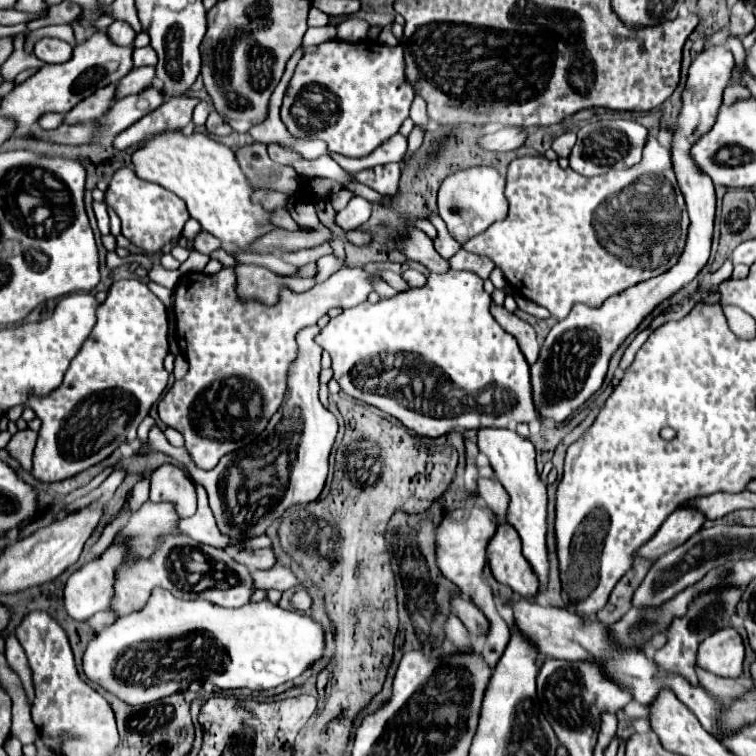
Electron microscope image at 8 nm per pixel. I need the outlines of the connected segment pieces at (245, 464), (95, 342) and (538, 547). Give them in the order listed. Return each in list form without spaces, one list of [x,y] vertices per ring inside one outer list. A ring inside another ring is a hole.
[[[311,325],[311,327],[303,327],[297,333],[297,359],[291,363],[289,367],[289,379],[287,379],[287,391],[285,391],[285,399],[281,409],[273,415],[273,419],[269,421],[267,429],[257,437],[257,443],[251,443],[239,451],[233,451],[229,455],[225,455],[217,467],[213,467],[211,471],[203,471],[199,467],[193,465],[193,461],[187,457],[185,449],[175,449],[167,443],[163,431],[159,427],[153,427],[149,431],[149,443],[143,449],[139,449],[139,455],[147,455],[149,451],[161,451],[165,455],[171,455],[175,459],[179,459],[181,463],[185,463],[193,475],[193,479],[197,483],[201,483],[209,495],[209,507],[215,513],[215,521],[221,533],[233,537],[233,541],[241,541],[253,535],[263,535],[265,529],[273,523],[273,519],[277,519],[279,515],[283,515],[283,511],[293,505],[293,503],[307,503],[307,501],[315,501],[325,485],[327,479],[327,459],[337,435],[337,419],[333,417],[333,413],[329,413],[319,397],[319,371],[321,371],[321,347],[317,345],[315,337],[319,335],[319,327]]]
[[[137,279],[115,281],[109,297],[97,309],[97,323],[91,335],[71,361],[57,391],[41,395],[41,399],[29,399],[29,403],[7,411],[7,417],[17,421],[21,411],[31,407],[41,419],[31,475],[41,483],[65,481],[107,459],[127,439],[133,441],[139,423],[167,387],[169,373],[163,367],[167,353],[165,305],[149,291],[147,283]]]
[[[479,429],[477,431],[477,447],[489,459],[495,477],[509,493],[509,507],[505,521],[515,527],[523,543],[523,555],[531,563],[533,571],[539,577],[541,591],[547,585],[547,547],[545,547],[545,533],[547,533],[547,489],[545,483],[539,479],[535,469],[535,447],[527,438],[522,438],[511,429]]]

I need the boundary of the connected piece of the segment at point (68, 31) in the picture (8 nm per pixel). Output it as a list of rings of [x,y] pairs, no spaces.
[[[53,25],[53,27],[43,27],[41,29],[43,37],[59,37],[63,41],[69,41],[71,45],[75,45],[75,35],[73,29],[69,25]]]

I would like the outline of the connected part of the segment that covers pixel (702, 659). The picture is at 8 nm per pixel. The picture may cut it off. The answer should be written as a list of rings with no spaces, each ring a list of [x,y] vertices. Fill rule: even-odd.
[[[729,627],[705,637],[697,649],[697,665],[719,677],[739,677],[743,657],[743,639],[735,629]]]

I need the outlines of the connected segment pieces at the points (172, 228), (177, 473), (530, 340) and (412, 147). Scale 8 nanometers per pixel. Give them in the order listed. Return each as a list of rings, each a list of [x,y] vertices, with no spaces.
[[[121,167],[115,171],[105,191],[105,203],[121,219],[121,233],[133,245],[143,247],[147,253],[159,253],[159,249],[169,243],[171,237],[183,231],[183,225],[189,219],[189,211],[183,199],[159,185],[139,179],[131,167]]]
[[[163,465],[151,475],[149,501],[173,503],[181,519],[191,517],[197,509],[197,495],[195,495],[193,483],[185,477],[181,469],[173,465]]]
[[[491,303],[491,313],[497,319],[497,323],[517,339],[519,349],[525,355],[527,363],[535,363],[539,355],[539,341],[537,341],[535,329],[527,321],[519,319],[515,313],[509,313],[503,305]]]
[[[415,125],[413,127],[413,131],[411,131],[411,135],[408,137],[408,150],[405,154],[405,159],[402,163],[407,161],[413,152],[417,150],[417,147],[420,147],[423,144],[423,131]]]

